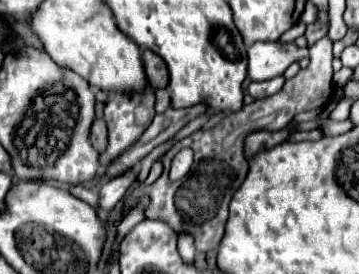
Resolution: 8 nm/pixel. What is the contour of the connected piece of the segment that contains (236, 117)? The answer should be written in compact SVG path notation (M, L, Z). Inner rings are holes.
M326 35L310 47L310 65L306 69L300 69L300 73L296 77L288 79L284 83L282 91L278 91L272 97L258 99L250 105L244 105L236 113L228 113L222 123L218 123L216 127L212 127L208 131L196 131L190 137L178 141L162 159L164 173L152 185L134 189L126 197L124 213L136 203L136 199L142 193L146 193L146 195L150 195L150 205L146 209L148 219L162 219L168 225L172 225L172 229L176 229L176 233L178 231L190 233L196 241L196 249L202 253L216 249L226 231L230 199L236 193L236 189L242 185L242 181L248 173L248 163L244 161L244 153L242 153L244 137L248 133L262 131L262 129L280 131L292 121L292 117L296 113L324 107L334 93L332 75L334 75L334 71L332 71L332 39ZM184 147L190 147L194 151L194 165L188 175L184 175L178 181L170 181L168 179L170 161Z

